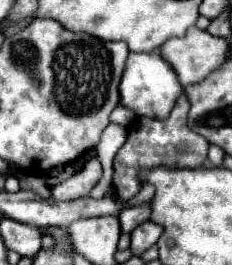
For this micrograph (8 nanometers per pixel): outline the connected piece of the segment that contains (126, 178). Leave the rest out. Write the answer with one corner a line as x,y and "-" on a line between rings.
181,95
167,119
157,121
157,119
149,119
149,117
137,117
129,125
127,141
113,159
113,185
119,191
119,201
131,199
141,189
141,183
137,177
141,169
149,169
149,167
157,167
157,165
193,169
193,167
201,167
205,163
209,143
203,137
197,137
197,133
189,131
187,121
185,121
187,111
189,111
189,101
185,95

